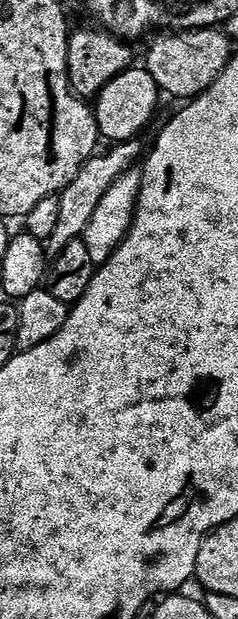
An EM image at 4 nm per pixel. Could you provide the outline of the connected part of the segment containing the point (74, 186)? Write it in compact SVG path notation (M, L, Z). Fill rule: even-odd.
M139 139L113 143L109 147L112 148L109 152L101 151L90 157L82 166L82 170L78 170L78 178L74 178L74 182L70 182L70 186L66 186L66 190L59 195L58 227L46 241L46 252L49 257L62 254L62 249L70 242L83 237L86 226L90 226L90 222L94 218L94 210L98 210L102 197L106 195L106 190L110 190L110 186L114 186L114 182L118 182L120 175L135 165L132 163L140 156L140 143Z

